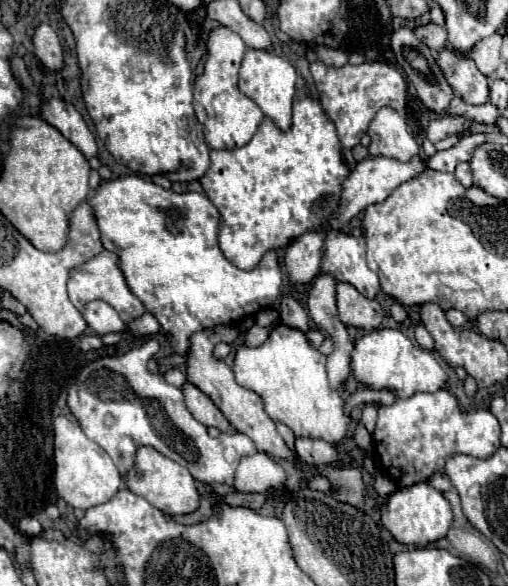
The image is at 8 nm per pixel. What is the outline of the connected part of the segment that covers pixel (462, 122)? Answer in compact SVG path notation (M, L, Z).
M457 115L437 117L437 119L433 119L433 121L429 123L429 127L427 127L427 139L429 139L431 143L437 143L437 141L445 139L445 137L451 135L451 133L461 135L461 133L465 131L467 123L469 123L467 117L457 117Z

